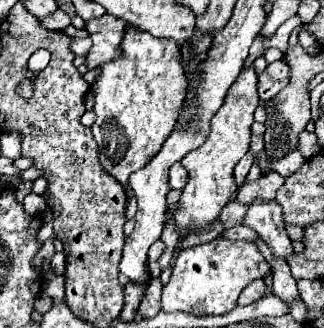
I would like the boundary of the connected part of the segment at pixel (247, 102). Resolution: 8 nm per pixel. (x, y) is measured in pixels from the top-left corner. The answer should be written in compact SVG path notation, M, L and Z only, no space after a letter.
M243 66L243 72L237 76L237 80L233 82L233 86L229 88L227 96L225 96L225 102L223 106L217 110L217 114L211 118L211 128L209 128L209 134L205 138L205 144L191 150L183 160L181 164L187 168L189 172L189 182L187 182L187 188L183 188L183 194L181 194L181 200L177 202L179 204L179 210L175 214L175 220L177 220L177 230L179 232L185 232L189 230L189 234L195 234L197 230L205 228L207 224L211 224L213 220L219 218L219 212L223 210L223 206L227 202L231 202L235 198L235 192L237 192L237 184L233 180L233 170L235 166L239 164L239 160L249 152L249 140L251 140L251 124L253 124L253 112L255 108L259 106L259 96L255 92L257 88L257 74L255 74L255 68L253 66Z

